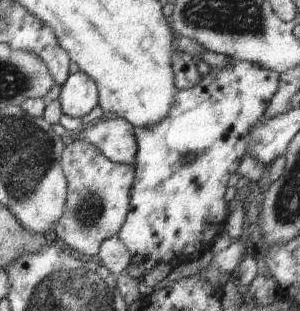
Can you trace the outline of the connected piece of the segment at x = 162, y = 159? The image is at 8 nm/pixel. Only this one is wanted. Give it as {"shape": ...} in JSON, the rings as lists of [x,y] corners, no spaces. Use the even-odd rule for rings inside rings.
{"shape":[[[231,58],[229,62],[223,66],[223,68],[211,67],[211,72],[209,72],[207,76],[201,77],[201,80],[199,80],[195,86],[179,91],[177,96],[175,96],[175,104],[173,104],[173,108],[171,108],[167,118],[163,118],[159,124],[149,126],[149,128],[135,128],[137,155],[134,165],[135,179],[130,193],[129,214],[127,214],[126,220],[123,222],[123,226],[121,226],[121,229],[116,236],[119,240],[121,240],[121,242],[123,242],[123,246],[127,248],[127,252],[131,254],[131,264],[137,266],[143,274],[149,272],[149,270],[157,264],[169,264],[172,269],[175,269],[180,265],[191,261],[191,258],[193,258],[194,255],[201,255],[207,251],[211,251],[216,238],[225,231],[226,218],[228,215],[228,203],[225,202],[224,196],[226,189],[228,188],[229,179],[232,174],[238,172],[238,168],[241,165],[241,162],[243,162],[244,155],[247,153],[247,144],[249,144],[249,134],[251,133],[251,128],[253,128],[253,126],[255,126],[255,124],[257,124],[257,122],[259,122],[259,120],[264,116],[271,100],[277,93],[277,80],[280,80],[279,74],[277,74],[277,72],[273,72],[273,70],[267,70],[267,68],[261,68],[261,66],[257,66],[257,64],[251,64],[251,62],[241,62],[241,60]],[[171,116],[173,116],[173,118],[177,118],[177,120],[187,120],[187,116],[189,116],[189,118],[209,118],[209,120],[211,120],[211,124],[209,124],[209,120],[207,120],[207,124],[203,124],[203,122],[201,122],[199,126],[203,126],[203,128],[205,128],[205,126],[207,126],[207,128],[221,128],[221,136],[213,142],[213,146],[211,146],[211,148],[207,148],[207,152],[199,152],[199,154],[191,152],[191,154],[183,156],[183,154],[175,152],[173,148],[169,148],[169,146],[165,144],[165,140],[163,140],[163,132],[167,132],[167,130],[171,128]]]}

